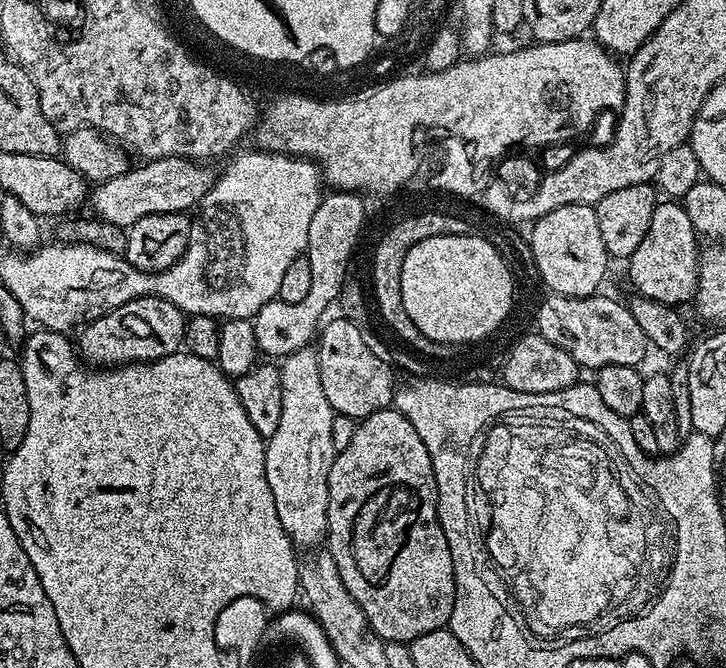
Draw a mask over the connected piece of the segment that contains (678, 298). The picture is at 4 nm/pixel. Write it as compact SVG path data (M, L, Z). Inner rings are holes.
M668 198L657 203L654 218L650 218L650 230L642 237L638 250L628 257L626 267L635 291L654 302L681 306L693 299L700 277L700 249L696 227L690 222L683 203Z

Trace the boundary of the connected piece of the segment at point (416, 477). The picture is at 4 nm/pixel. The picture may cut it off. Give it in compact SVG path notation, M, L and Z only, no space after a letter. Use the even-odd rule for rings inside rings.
M389 406L370 414L366 419L357 423L354 438L350 438L346 450L337 452L334 462L328 471L328 535L326 550L334 558L334 566L338 566L338 574L342 574L342 582L346 582L346 590L350 590L350 598L362 606L362 614L366 614L366 622L378 634L380 639L392 644L411 645L414 638L422 638L422 634L430 634L430 630L448 627L448 619L454 610L456 597L456 579L454 578L454 562L451 547L446 542L446 534L440 525L436 513L436 479L434 466L430 462L430 450L426 450L426 442L418 438L418 430L410 426L410 422L395 408Z

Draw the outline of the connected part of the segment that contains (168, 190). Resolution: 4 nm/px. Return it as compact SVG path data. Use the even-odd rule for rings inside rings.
M168 156L162 160L151 160L141 163L141 168L129 167L127 172L118 174L118 178L110 178L105 184L97 184L91 189L90 204L99 219L114 222L114 226L122 226L125 230L132 227L138 218L149 216L155 212L183 212L188 208L195 209L203 200L218 176L211 172L209 165L194 160L183 160L177 156Z

